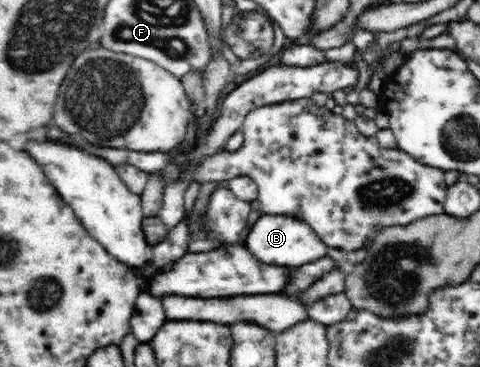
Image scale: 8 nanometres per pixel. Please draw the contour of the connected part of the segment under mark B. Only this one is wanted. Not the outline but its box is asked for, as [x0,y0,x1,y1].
[242,214,327,270]

